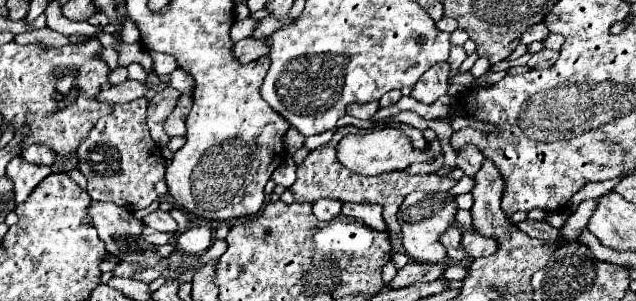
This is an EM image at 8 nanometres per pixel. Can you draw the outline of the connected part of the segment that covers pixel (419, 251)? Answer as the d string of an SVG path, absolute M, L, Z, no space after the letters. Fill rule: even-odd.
M412 192L406 196L406 200L400 204L398 210L398 222L402 228L402 244L406 250L406 256L414 262L428 262L428 264L442 264L446 260L446 250L438 242L438 232L444 232L450 228L450 222L456 216L458 206L452 202L452 194L448 192Z

